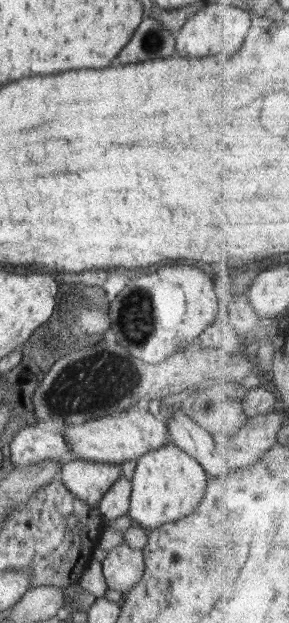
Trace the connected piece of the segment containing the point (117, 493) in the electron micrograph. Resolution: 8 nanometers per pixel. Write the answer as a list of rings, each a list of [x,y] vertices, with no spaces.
[[[124,476],[118,478],[112,487],[103,495],[96,509],[99,510],[103,519],[108,521],[122,522],[128,515],[132,482]]]

